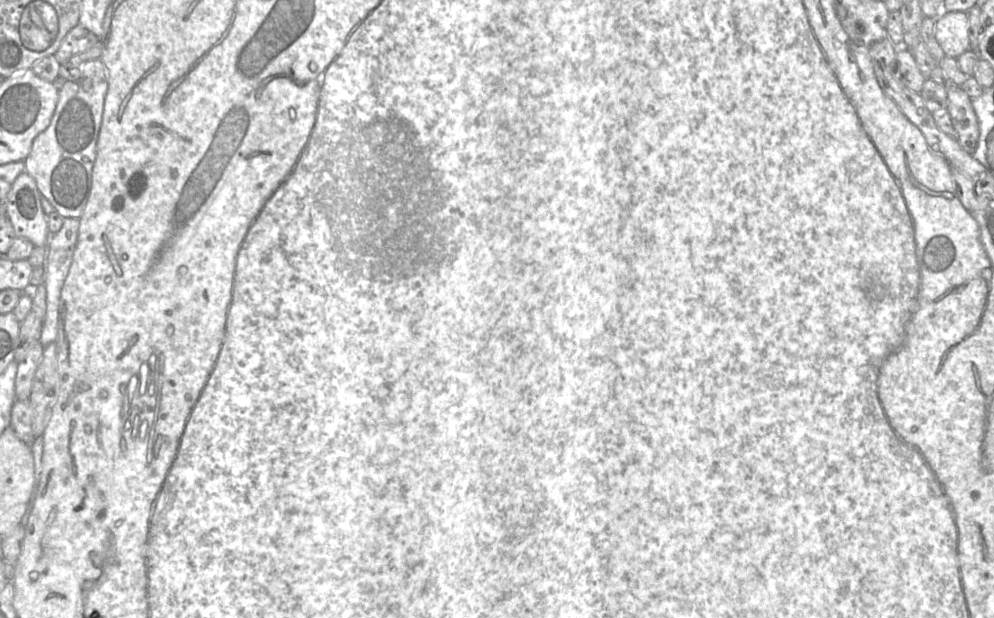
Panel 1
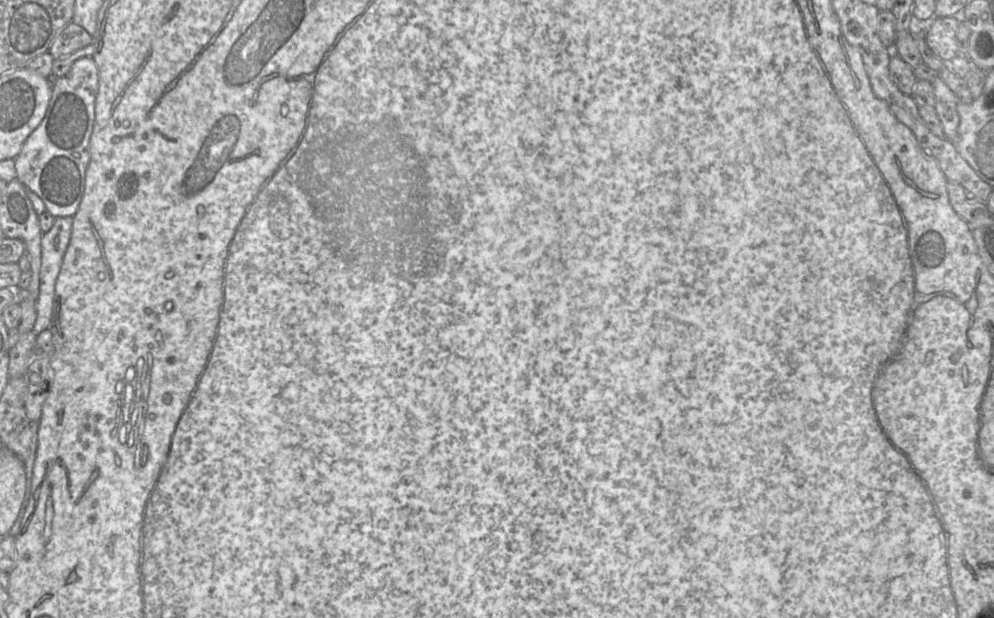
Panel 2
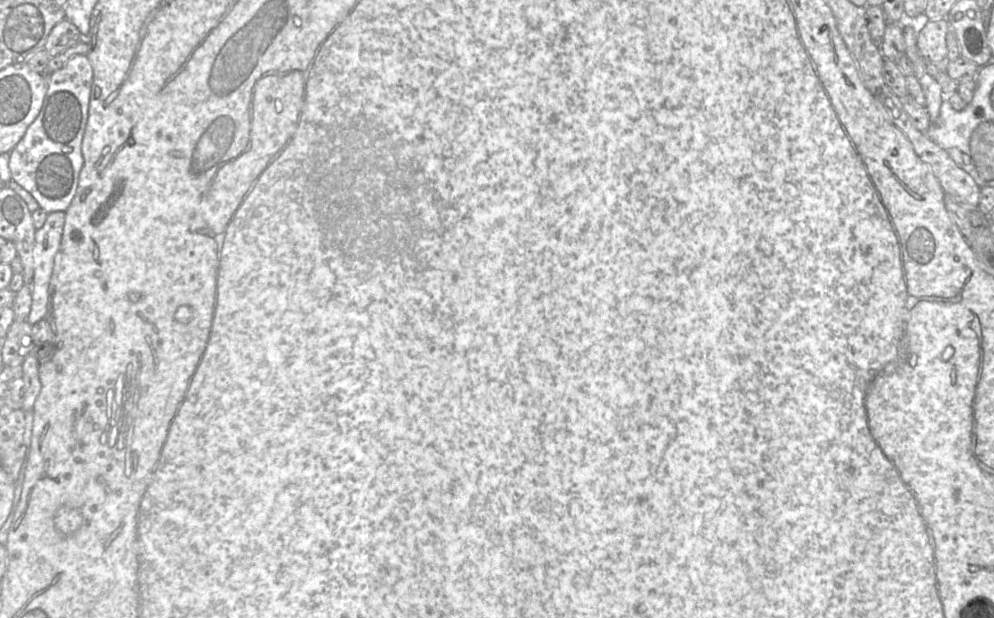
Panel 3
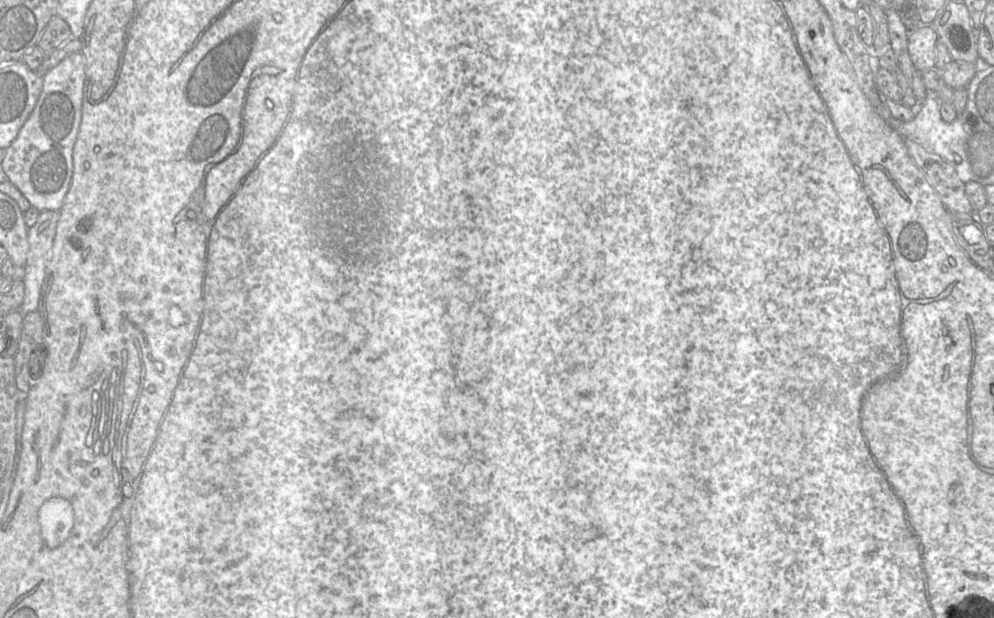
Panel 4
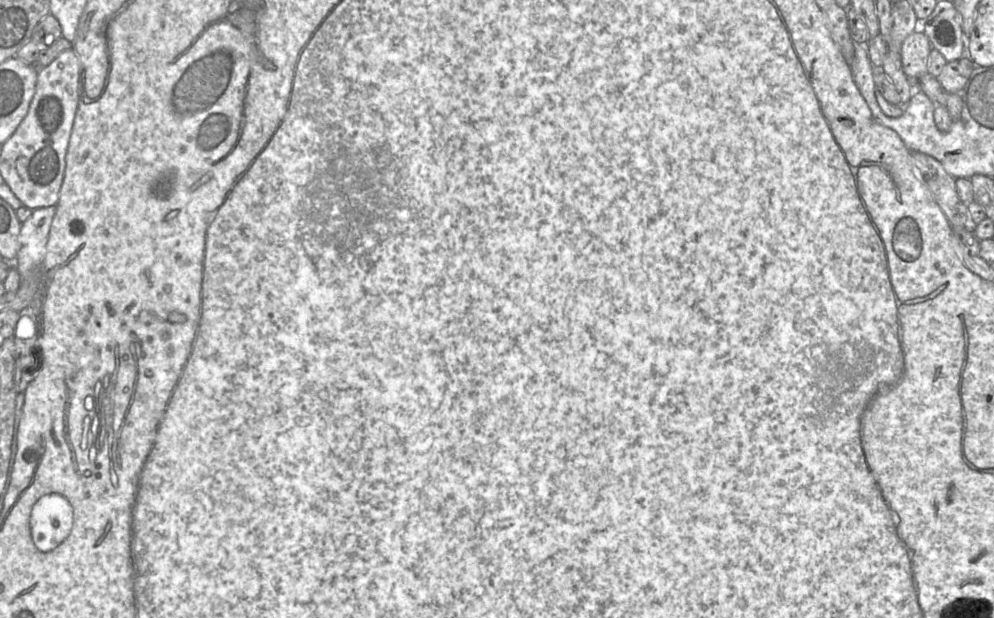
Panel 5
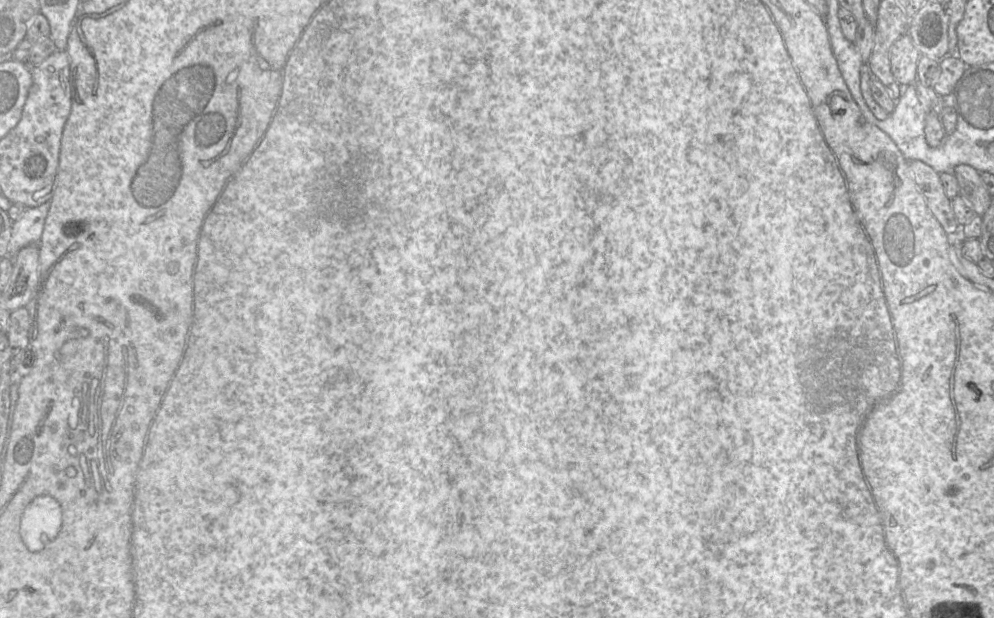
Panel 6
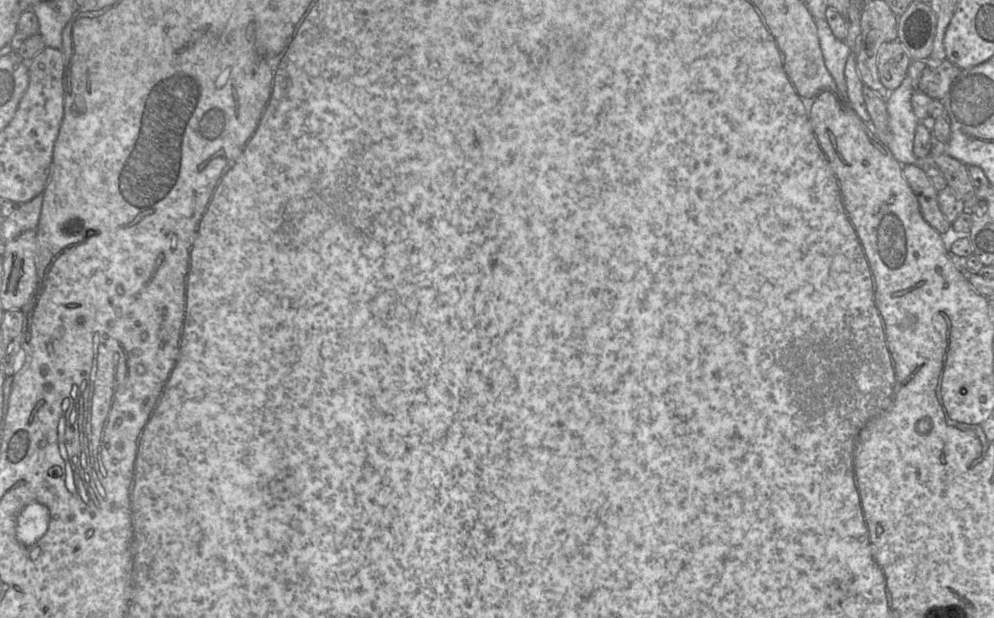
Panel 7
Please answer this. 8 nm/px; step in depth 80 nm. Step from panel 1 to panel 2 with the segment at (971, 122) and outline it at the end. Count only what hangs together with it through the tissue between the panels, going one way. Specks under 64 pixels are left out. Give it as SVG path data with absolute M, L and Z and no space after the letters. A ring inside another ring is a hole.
M939 78L931 80L930 83L935 96L934 108L942 124L944 137L955 142L960 122L957 96Z

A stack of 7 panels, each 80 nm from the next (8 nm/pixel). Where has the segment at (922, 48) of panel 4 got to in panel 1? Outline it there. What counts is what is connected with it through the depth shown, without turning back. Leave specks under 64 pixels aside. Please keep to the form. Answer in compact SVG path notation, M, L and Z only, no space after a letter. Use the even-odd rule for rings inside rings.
M945 12L937 17L934 35L945 56L958 58L970 48L967 12Z

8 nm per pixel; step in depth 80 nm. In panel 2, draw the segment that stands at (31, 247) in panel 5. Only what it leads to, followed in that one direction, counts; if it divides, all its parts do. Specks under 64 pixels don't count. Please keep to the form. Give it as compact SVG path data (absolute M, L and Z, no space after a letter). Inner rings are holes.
M72 216L55 217L52 228L41 237L40 291L36 300L35 333L51 327L56 302L56 283L70 243Z

